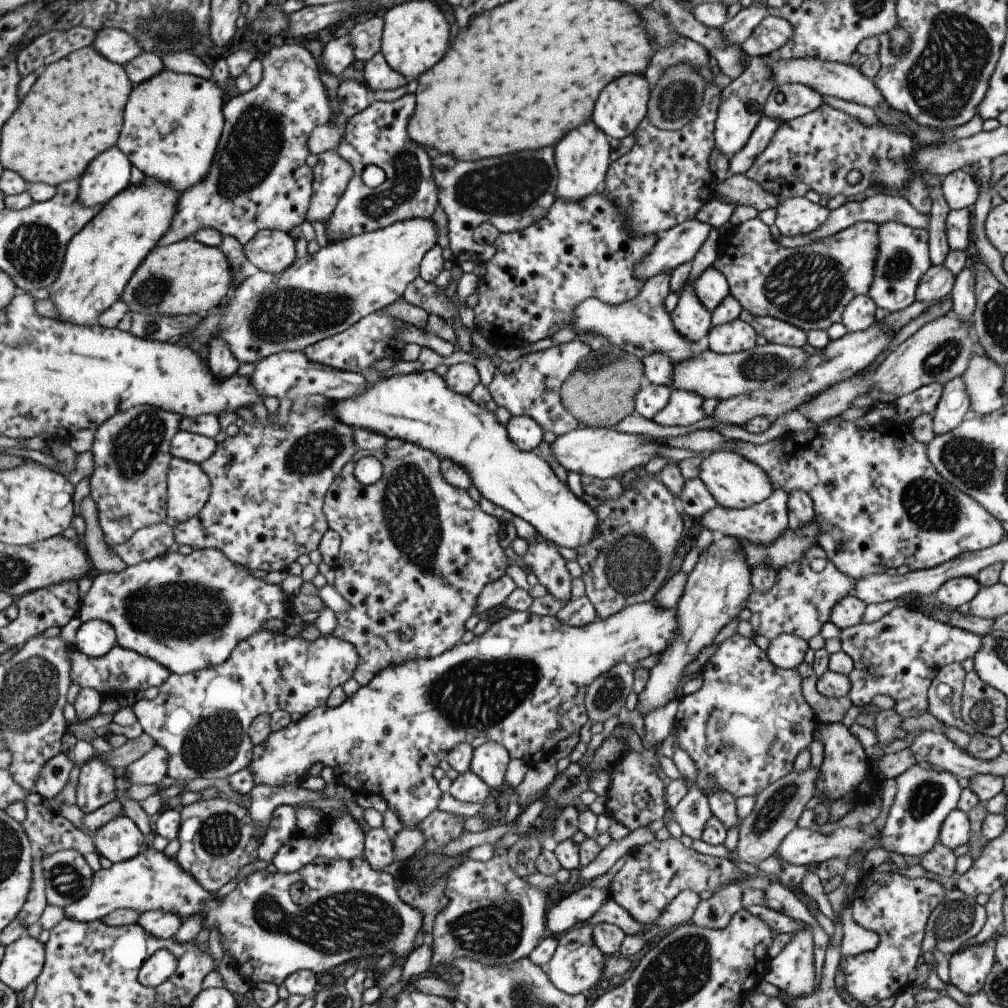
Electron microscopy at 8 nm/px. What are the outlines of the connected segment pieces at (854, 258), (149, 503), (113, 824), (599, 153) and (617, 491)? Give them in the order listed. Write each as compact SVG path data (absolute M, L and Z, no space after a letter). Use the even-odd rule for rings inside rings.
M757 217L748 219L738 225L733 225L725 230L723 235L718 235L717 241L717 258L713 261L711 267L716 268L726 278L730 295L739 302L742 310L750 312L751 316L768 316L778 318L779 320L788 322L790 325L800 328L803 332L808 333L815 329L821 329L826 331L833 323L840 322L840 316L843 312L844 306L857 295L865 295L870 287L870 282L874 277L874 260L878 253L878 224L869 221L861 221L847 228L837 231L835 234L829 235L822 241L813 241L808 245L800 247L779 247L775 244L771 237L769 227L762 221L759 221Z
M141 405L115 413L95 429L88 495L95 501L107 547L127 542L140 528L164 522L170 440L181 419L180 414Z
M121 815L100 826L91 838L99 856L118 863L139 854L144 836L129 817Z
M591 121L572 128L563 138L560 138L554 145L554 163L558 172L556 184L556 198L561 197L563 201L580 201L598 192L599 184L604 182L606 170L610 163L610 139L604 132L601 132Z
M587 475L580 476L582 500L592 509L599 506L603 501L616 499L624 490L617 477L600 479Z

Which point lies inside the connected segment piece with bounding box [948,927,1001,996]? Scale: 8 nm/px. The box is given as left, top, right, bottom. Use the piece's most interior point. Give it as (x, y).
(968, 967)

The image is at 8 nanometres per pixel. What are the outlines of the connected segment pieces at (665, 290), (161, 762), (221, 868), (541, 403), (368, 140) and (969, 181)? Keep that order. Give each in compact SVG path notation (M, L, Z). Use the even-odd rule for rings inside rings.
M660 272L648 278L637 296L626 303L609 306L591 297L580 302L575 308L570 325L578 335L579 330L593 330L605 336L605 345L613 345L617 350L628 352L639 360L651 353L665 353L671 364L692 357L695 350L702 349L703 343L693 344L683 338L673 328L670 313L664 310L663 300L669 294L670 272Z
M157 742L135 762L128 764L123 772L130 780L130 785L156 784L166 776L166 750Z
M213 797L199 799L180 807L178 813L180 823L176 839L180 847L173 858L201 885L201 888L216 893L223 884L234 878L245 864L258 859L256 848L260 843L260 834L243 807L228 799Z
M574 339L546 350L525 354L512 362L502 361L487 387L491 398L496 406L503 406L510 415L530 416L539 425L543 435L552 434L554 438L564 435L577 427L578 422L562 407L560 386L590 351L587 345Z
M412 92L389 95L383 101L372 100L367 108L345 120L342 139L335 149L352 166L353 174L330 217L323 223L327 242L379 230L397 221L431 218L438 204L431 172L432 155L413 142L406 129L415 105ZM369 164L381 168L385 175L384 181L375 188L361 181L361 172Z
M957 169L942 178L941 192L951 209L962 209L975 202L978 186L967 170Z

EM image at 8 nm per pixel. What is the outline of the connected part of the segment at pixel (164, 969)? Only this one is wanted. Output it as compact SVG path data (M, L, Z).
M159 949L139 967L136 974L137 982L144 987L155 988L173 974L175 967L175 957L169 951Z

